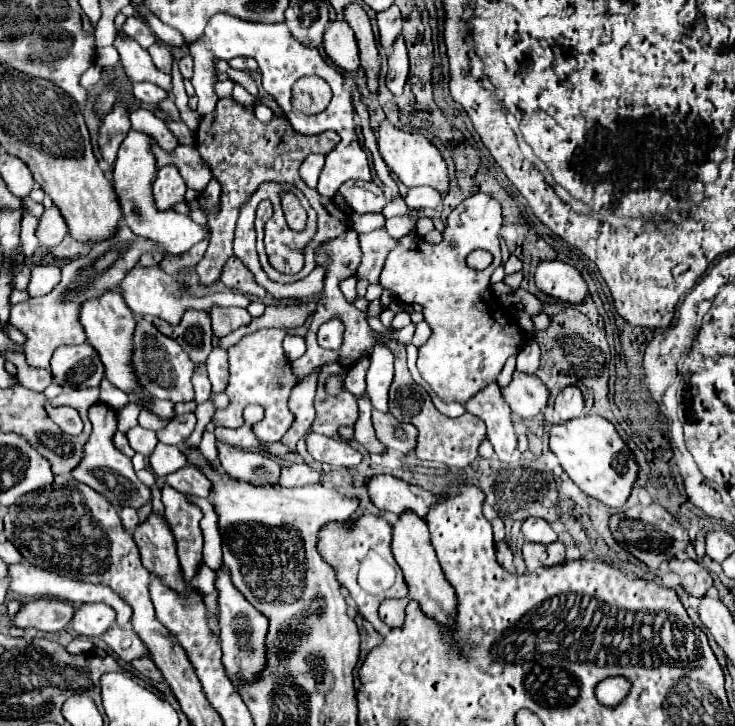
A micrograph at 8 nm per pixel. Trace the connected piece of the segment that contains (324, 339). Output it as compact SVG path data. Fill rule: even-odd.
M328 320L318 330L318 344L338 350L342 344L342 322L340 320Z

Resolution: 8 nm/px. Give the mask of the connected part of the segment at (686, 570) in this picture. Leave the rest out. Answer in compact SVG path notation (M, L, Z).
M672 558L668 562L668 566L670 566L672 572L676 572L682 578L682 588L688 594L692 594L696 598L702 598L710 590L712 578L698 562L694 562L690 558L684 558L684 560L682 558Z

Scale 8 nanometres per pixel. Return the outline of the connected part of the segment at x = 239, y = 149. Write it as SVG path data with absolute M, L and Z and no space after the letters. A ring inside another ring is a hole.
M232 97L219 99L216 110L212 114L202 116L198 132L196 132L196 148L202 156L202 160L208 164L208 168L214 172L216 180L222 184L218 212L208 214L210 246L208 246L204 258L196 266L196 272L202 280L202 284L208 286L218 280L224 260L232 254L234 220L238 220L238 208L242 206L242 200L246 200L246 196L250 196L250 192L254 192L254 188L258 188L258 184L268 182L268 180L294 184L296 188L300 188L304 192L310 206L318 212L318 232L316 232L314 240L308 244L306 264L296 276L302 278L302 276L310 274L310 268L312 268L310 256L316 254L316 248L322 242L332 240L348 230L348 216L342 210L338 210L338 206L334 204L332 198L318 196L316 190L308 188L302 182L302 178L298 176L298 168L308 154L312 154L312 152L328 154L338 144L338 140L340 140L340 136L336 132L324 132L318 136L302 136L302 134L294 132L294 128L290 126L290 122L286 118L280 118L280 116L274 116L272 122L264 124L254 116L252 108L242 106Z

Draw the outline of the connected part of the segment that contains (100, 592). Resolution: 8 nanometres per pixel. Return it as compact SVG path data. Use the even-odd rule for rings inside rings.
M10 564L8 566L8 576L10 576L10 590L22 598L34 598L34 596L56 596L60 600L68 600L72 602L74 606L78 604L84 604L84 602L102 602L106 606L110 606L116 612L116 623L118 626L123 627L128 622L132 615L132 609L124 600L118 596L115 592L110 592L110 588L102 586L102 584L86 584L86 582L80 582L80 580L70 580L66 576L56 576L54 572L46 572L42 568L36 568L34 564Z

